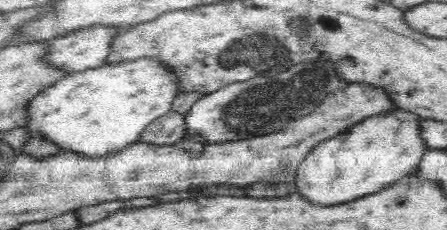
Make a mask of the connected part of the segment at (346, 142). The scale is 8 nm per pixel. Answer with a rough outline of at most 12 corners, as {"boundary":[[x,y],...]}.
{"boundary":[[396,108],[313,147],[312,205],[351,203],[414,173],[426,147]]}

